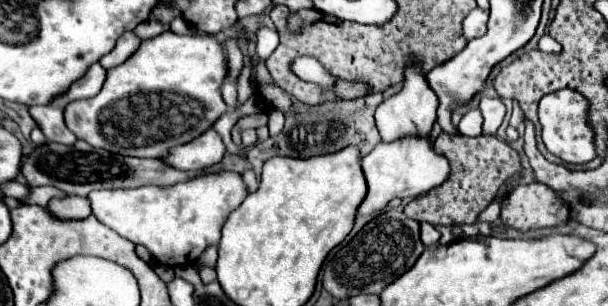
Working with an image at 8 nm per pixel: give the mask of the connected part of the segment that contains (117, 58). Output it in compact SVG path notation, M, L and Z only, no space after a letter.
M126 32L126 34L122 34L118 38L118 42L116 42L112 52L108 52L108 54L104 54L100 58L100 64L104 68L114 68L114 66L122 64L124 60L128 60L138 46L140 46L140 38L136 38L132 32Z

